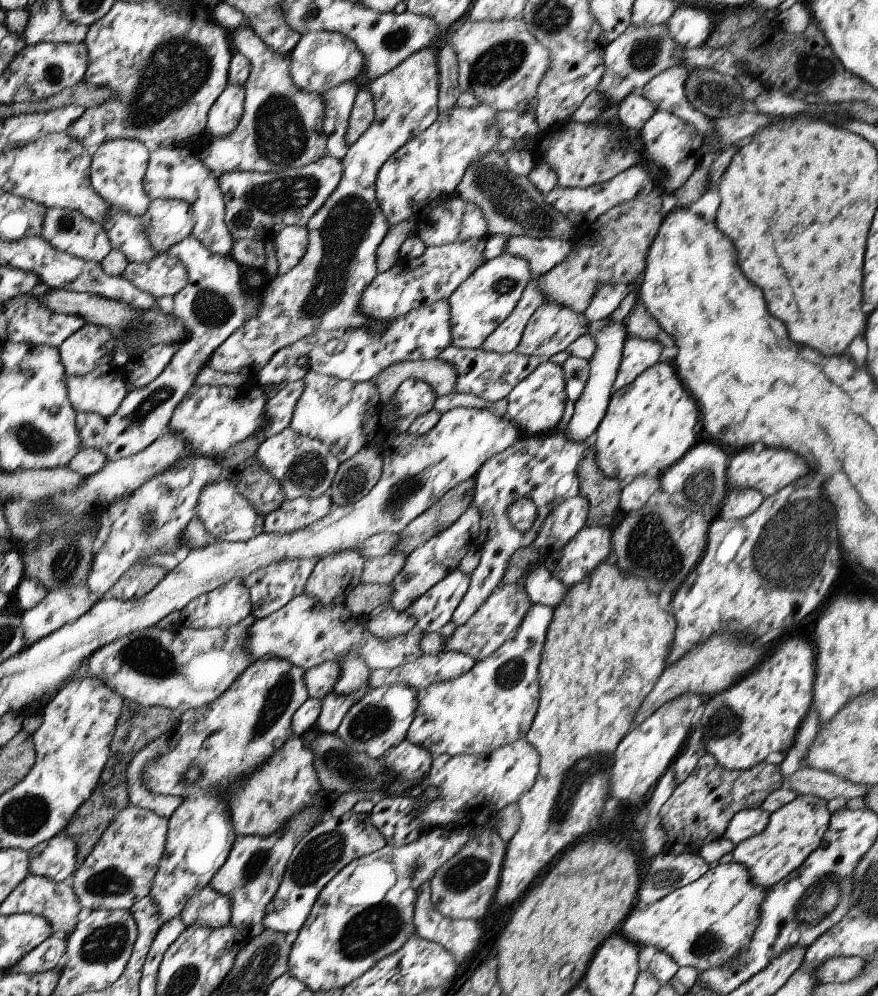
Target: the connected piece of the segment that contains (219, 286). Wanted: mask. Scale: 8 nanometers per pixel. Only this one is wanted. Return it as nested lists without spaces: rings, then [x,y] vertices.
[[[187,236],[182,242],[171,246],[166,253],[179,258],[185,264],[189,274],[188,284],[173,296],[173,314],[186,325],[187,338],[177,348],[164,372],[147,385],[130,390],[111,417],[104,418],[94,413],[77,413],[76,415],[75,423],[81,446],[84,449],[99,450],[104,454],[108,463],[142,452],[147,446],[150,446],[151,442],[166,432],[172,413],[195,384],[199,372],[208,364],[211,354],[232,332],[255,315],[261,303],[260,293],[250,290],[250,287],[245,284],[240,265],[231,256],[211,253],[194,236]]]

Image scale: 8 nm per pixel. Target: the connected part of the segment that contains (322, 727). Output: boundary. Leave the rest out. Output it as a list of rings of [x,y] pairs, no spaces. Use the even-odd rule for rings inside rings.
[[[329,692],[321,699],[321,711],[317,720],[317,730],[320,733],[335,733],[342,722],[343,716],[355,703],[352,695]]]

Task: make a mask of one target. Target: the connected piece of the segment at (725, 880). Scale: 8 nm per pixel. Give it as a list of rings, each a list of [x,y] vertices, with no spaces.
[[[732,861],[728,864],[719,863],[715,868],[709,868],[706,874],[703,874],[698,880],[667,894],[664,898],[661,898],[659,901],[654,902],[654,904],[648,905],[645,910],[638,910],[634,908],[629,915],[625,918],[622,926],[618,932],[622,936],[626,937],[629,941],[632,941],[634,944],[640,947],[645,946],[655,946],[658,951],[665,952],[669,954],[675,961],[678,966],[694,966],[697,970],[697,974],[700,976],[701,973],[707,971],[708,969],[720,969],[725,965],[728,965],[731,962],[733,957],[736,957],[741,951],[745,951],[749,948],[751,943],[751,938],[753,937],[754,931],[759,925],[759,920],[761,917],[761,906],[762,903],[766,900],[767,892],[769,888],[755,885],[750,878],[751,874],[748,868],[743,864]]]

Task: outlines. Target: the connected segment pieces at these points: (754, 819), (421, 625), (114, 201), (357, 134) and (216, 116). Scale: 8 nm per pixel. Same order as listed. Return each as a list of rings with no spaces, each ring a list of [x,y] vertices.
[[[761,807],[742,809],[728,823],[723,837],[735,846],[751,836],[760,834],[769,825],[770,813]]]
[[[460,569],[445,576],[420,598],[406,613],[415,616],[416,630],[422,633],[438,633],[451,621],[452,615],[468,590],[470,577]]]
[[[114,139],[105,142],[93,154],[90,169],[91,185],[108,205],[120,207],[131,215],[140,217],[151,201],[142,184],[148,161],[148,150],[138,139]]]
[[[359,90],[355,96],[353,107],[349,116],[349,129],[345,139],[353,145],[365,132],[375,119],[375,104],[372,93],[368,90]]]
[[[230,83],[222,94],[216,99],[216,102],[210,107],[204,134],[212,137],[209,139],[220,139],[226,137],[240,124],[243,115],[243,102],[245,99],[245,90],[243,86]]]

